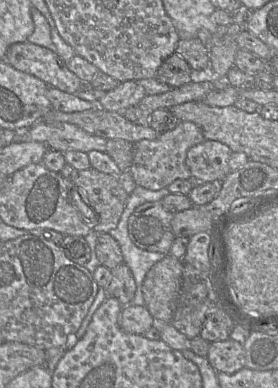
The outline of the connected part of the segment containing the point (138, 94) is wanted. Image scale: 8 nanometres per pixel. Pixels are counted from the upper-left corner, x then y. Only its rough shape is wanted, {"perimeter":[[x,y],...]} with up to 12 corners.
{"perimeter":[[136,80],[120,82],[98,103],[103,110],[122,113],[146,96]]}

